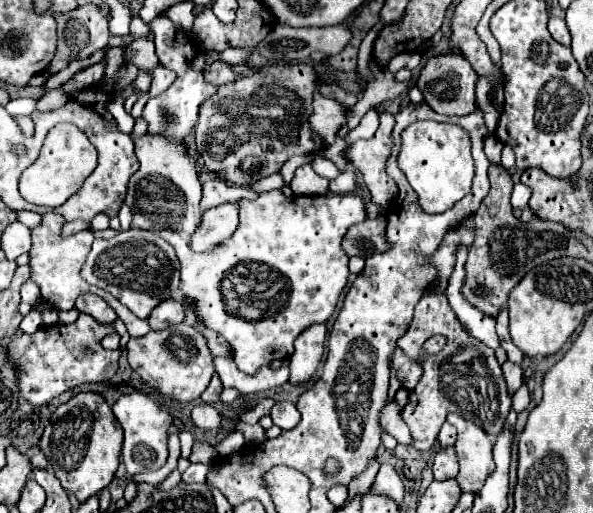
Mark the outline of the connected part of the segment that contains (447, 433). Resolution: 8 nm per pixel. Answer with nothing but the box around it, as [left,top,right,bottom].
[439,422,455,448]

